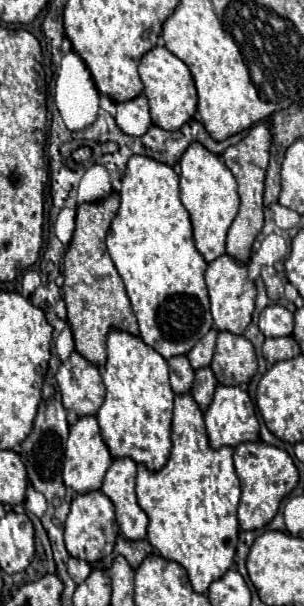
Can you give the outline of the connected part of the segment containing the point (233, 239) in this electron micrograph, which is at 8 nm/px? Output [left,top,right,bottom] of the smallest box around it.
[221,123,271,263]

